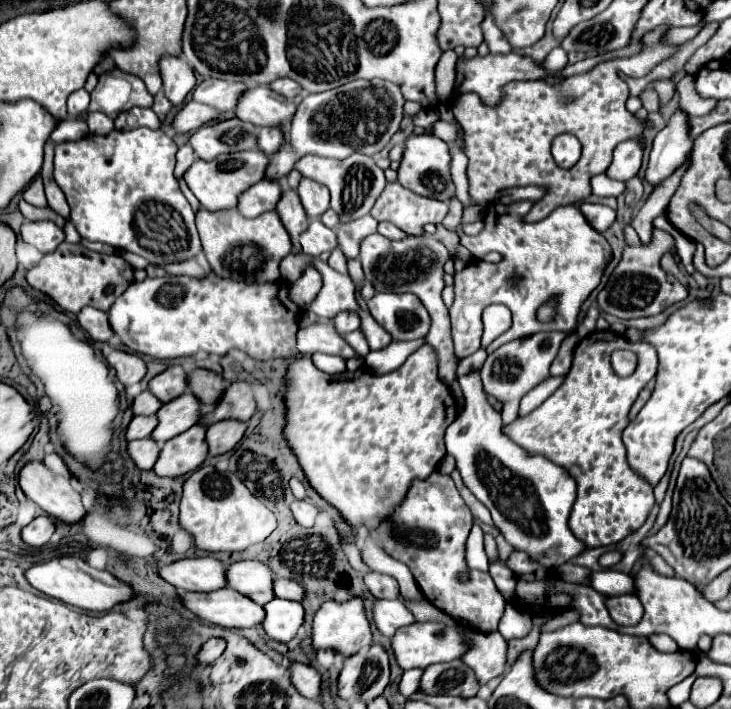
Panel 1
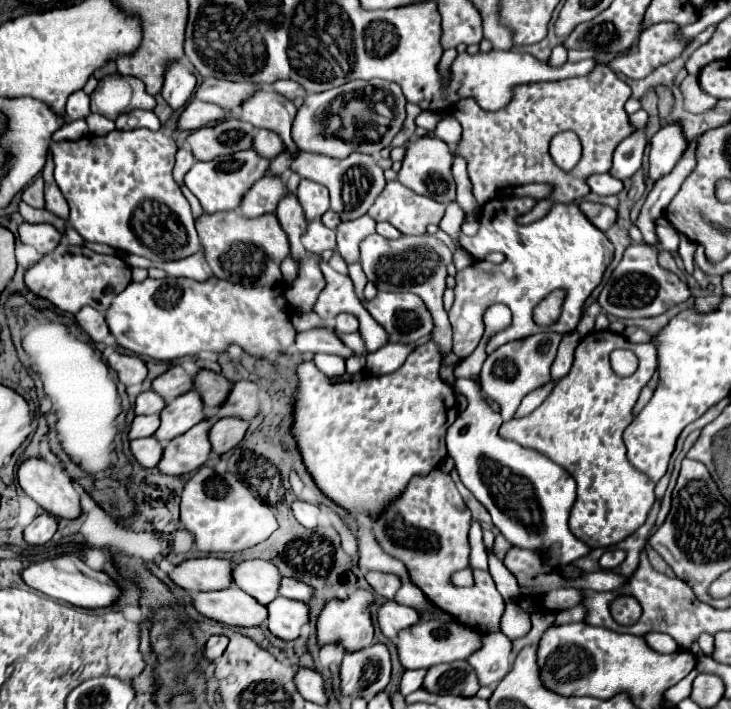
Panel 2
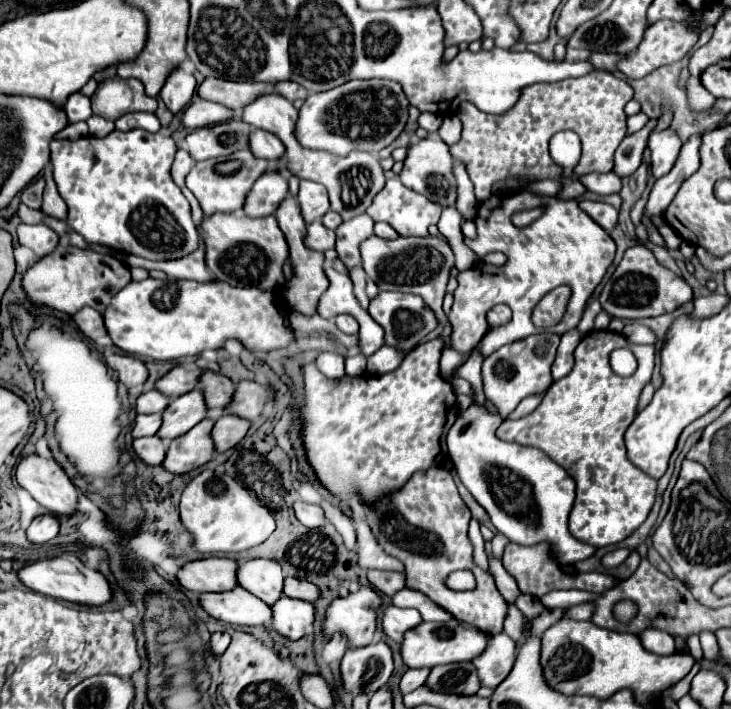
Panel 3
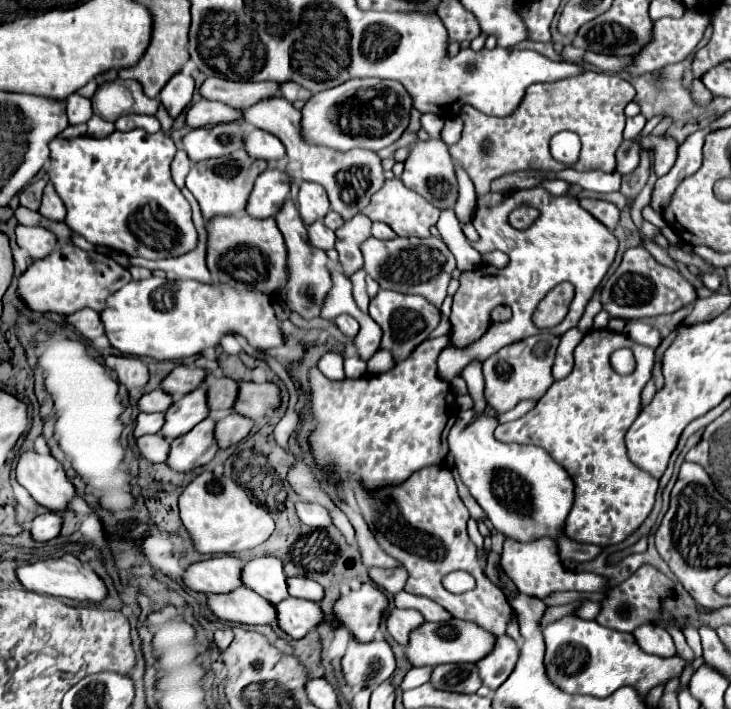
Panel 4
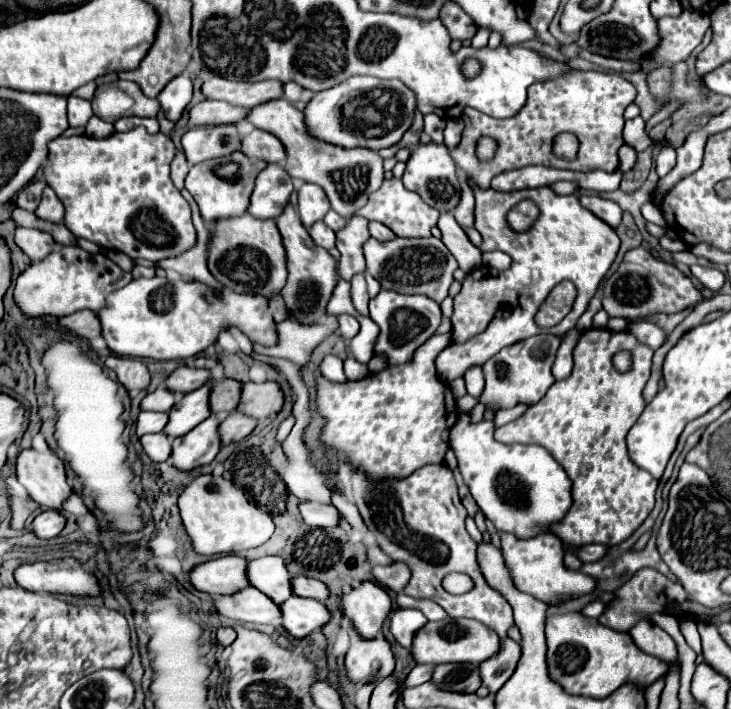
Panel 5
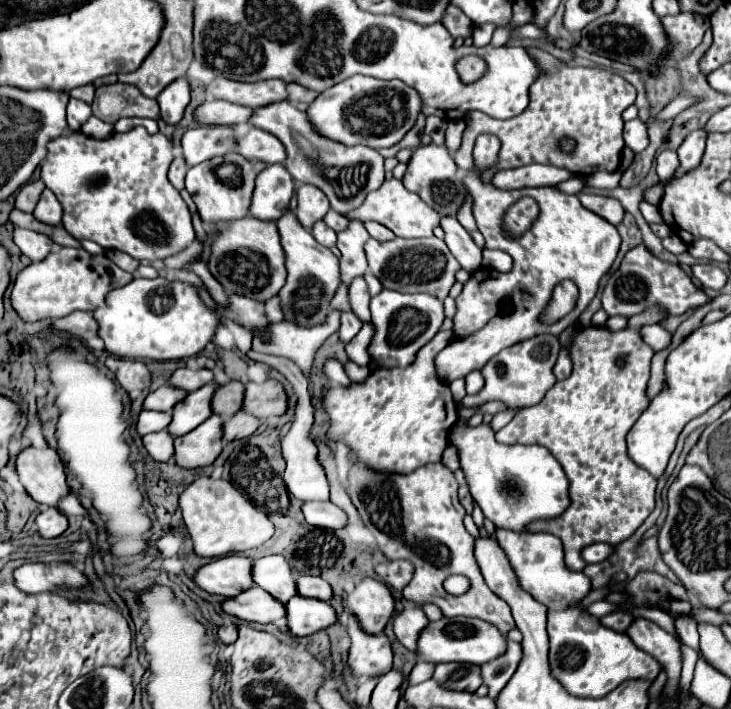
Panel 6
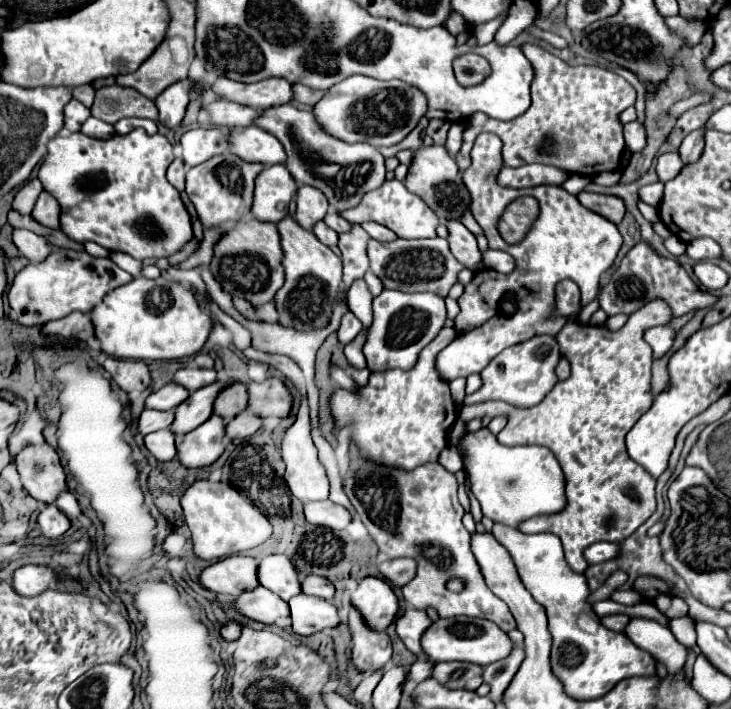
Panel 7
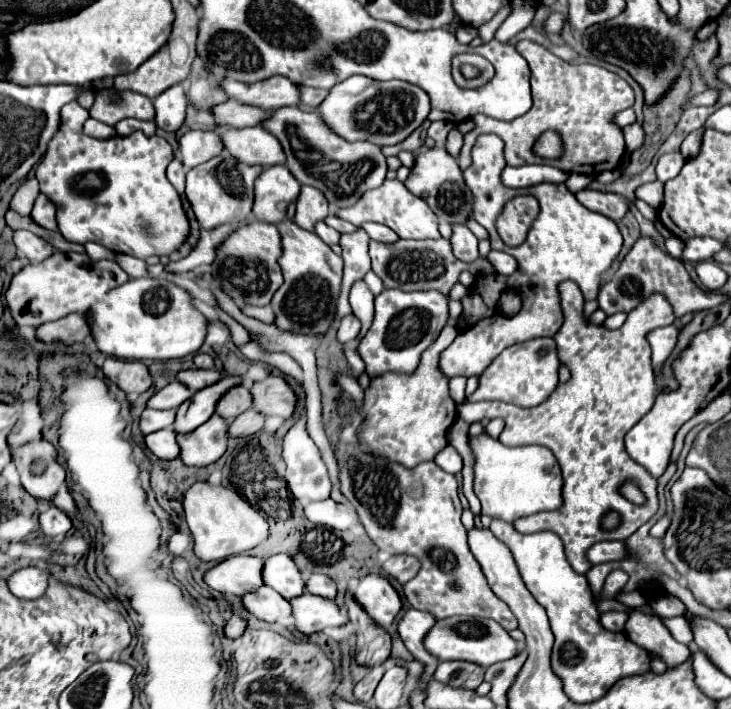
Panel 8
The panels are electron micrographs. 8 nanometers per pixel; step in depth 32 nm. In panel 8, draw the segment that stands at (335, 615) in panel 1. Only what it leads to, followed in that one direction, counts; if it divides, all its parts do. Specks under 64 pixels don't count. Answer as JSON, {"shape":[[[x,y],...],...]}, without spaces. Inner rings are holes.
{"shape":[[[370,574],[360,580],[354,590],[354,600],[364,608],[364,612],[368,612],[370,620],[384,630],[390,628],[402,608],[398,592],[384,576],[378,574]]]}

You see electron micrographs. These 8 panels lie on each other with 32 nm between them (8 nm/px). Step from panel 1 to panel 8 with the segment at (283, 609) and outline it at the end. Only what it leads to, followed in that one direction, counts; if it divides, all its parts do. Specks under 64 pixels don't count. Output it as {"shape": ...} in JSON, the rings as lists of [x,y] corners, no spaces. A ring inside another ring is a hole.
{"shape":[[[302,594],[296,600],[290,600],[290,604],[296,630],[302,634],[314,634],[328,626],[342,626],[348,622],[348,618],[340,614],[340,608],[332,600],[314,594]]]}

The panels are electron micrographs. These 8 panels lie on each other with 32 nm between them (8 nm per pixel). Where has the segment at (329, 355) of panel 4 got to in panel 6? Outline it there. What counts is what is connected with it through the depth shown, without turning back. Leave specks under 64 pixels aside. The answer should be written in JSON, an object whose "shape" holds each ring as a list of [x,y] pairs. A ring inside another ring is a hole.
{"shape":[[[328,358],[324,362],[324,374],[332,386],[348,386],[350,384],[350,380],[342,368],[342,362],[336,358]]]}

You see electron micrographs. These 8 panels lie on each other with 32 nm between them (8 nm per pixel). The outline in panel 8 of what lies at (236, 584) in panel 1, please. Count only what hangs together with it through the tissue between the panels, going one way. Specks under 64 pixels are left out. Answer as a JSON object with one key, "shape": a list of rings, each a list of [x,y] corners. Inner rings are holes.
{"shape":[[[276,554],[264,560],[264,584],[272,590],[280,592],[284,600],[300,596],[304,592],[304,578],[294,564],[294,560],[286,554]]]}

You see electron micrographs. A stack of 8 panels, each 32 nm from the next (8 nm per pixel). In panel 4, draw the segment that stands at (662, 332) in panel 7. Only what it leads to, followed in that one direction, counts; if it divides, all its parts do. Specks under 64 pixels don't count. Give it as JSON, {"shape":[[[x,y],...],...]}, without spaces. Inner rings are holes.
{"shape":[[[642,320],[628,322],[626,328],[624,328],[624,334],[628,334],[628,338],[634,340],[634,342],[640,342],[640,344],[646,344],[646,346],[652,346],[652,348],[658,348],[658,344],[660,344],[658,330],[644,324]]]}

